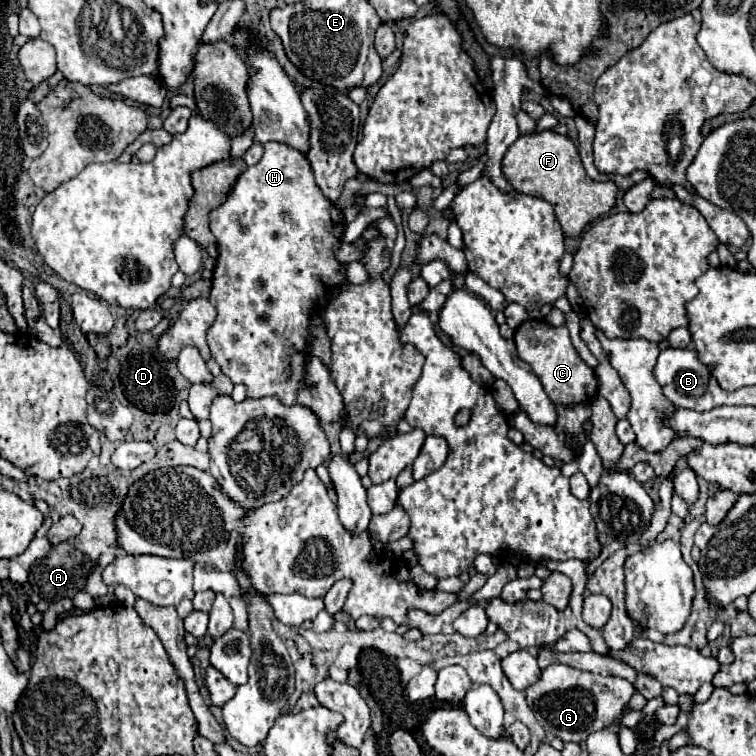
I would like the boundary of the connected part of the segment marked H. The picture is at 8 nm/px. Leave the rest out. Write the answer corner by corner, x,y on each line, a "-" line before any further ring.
267,142
263,158
255,166
249,166
245,172
241,172
237,176
237,182
233,184
233,188
227,194
225,202
209,214
209,220
211,220
211,232
217,238
217,252
219,252
217,264
215,264
215,270
213,270
213,278
211,278
213,286
211,286
211,294
209,294
211,304
217,308
217,320
207,332
207,342
209,342
209,348
211,348
211,356
219,364
221,372
231,378
233,384
245,384
247,386
247,398
277,396
281,400
281,404
291,406
291,404
295,404
299,392
309,386
305,382
305,376
307,376
307,360
309,360
311,320
313,320
315,314
321,314
323,308
327,308
327,304
331,300
335,300
343,290
349,288
347,264
337,260
337,256
335,256
335,252
339,250
339,244
343,240
345,218
343,218
341,210
331,200
327,200
323,196
323,192
319,192
319,186
315,184
311,166
307,164
307,158
301,152
289,148
287,144
281,144
281,142

